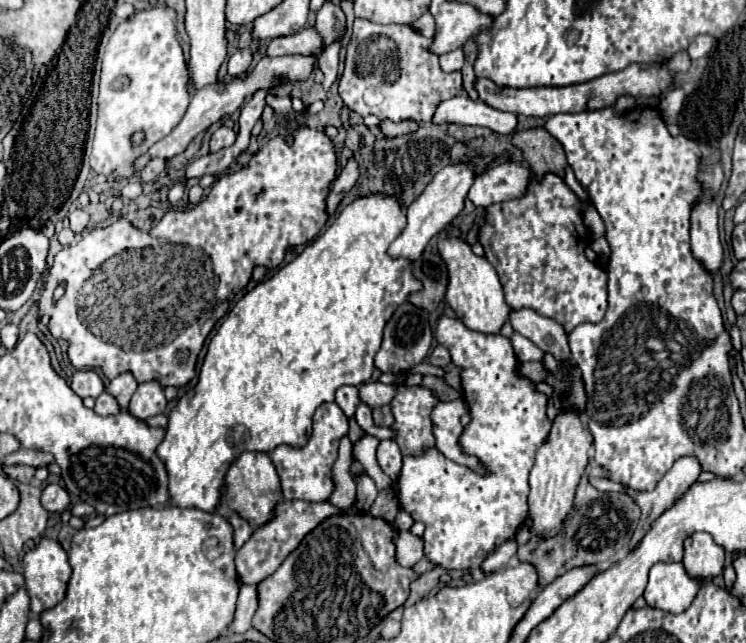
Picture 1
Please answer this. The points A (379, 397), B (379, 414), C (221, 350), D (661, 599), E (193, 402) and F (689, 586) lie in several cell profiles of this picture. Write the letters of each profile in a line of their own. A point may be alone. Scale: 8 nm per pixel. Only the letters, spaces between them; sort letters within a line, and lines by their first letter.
A
B
C E
D F

